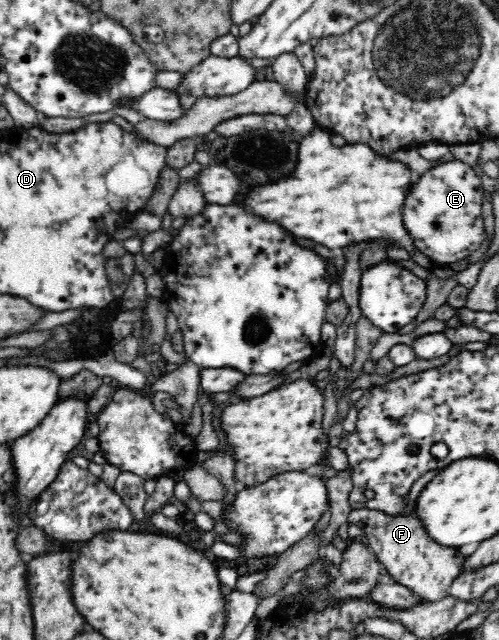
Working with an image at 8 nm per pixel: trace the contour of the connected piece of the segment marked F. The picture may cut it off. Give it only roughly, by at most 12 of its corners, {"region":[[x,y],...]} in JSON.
{"region":[[353,509],[387,579],[420,603],[448,596],[467,555],[409,514]]}

